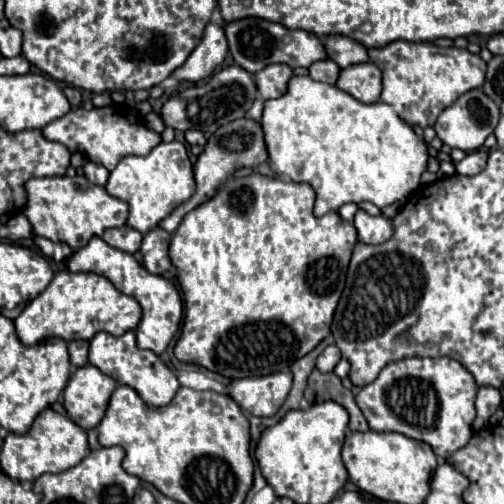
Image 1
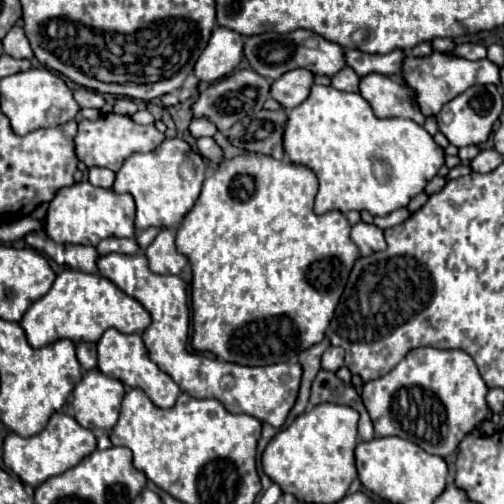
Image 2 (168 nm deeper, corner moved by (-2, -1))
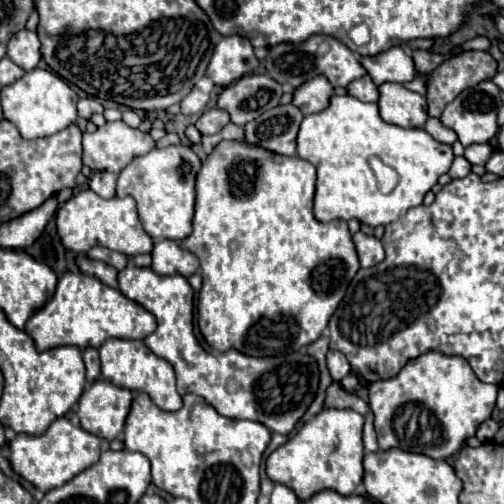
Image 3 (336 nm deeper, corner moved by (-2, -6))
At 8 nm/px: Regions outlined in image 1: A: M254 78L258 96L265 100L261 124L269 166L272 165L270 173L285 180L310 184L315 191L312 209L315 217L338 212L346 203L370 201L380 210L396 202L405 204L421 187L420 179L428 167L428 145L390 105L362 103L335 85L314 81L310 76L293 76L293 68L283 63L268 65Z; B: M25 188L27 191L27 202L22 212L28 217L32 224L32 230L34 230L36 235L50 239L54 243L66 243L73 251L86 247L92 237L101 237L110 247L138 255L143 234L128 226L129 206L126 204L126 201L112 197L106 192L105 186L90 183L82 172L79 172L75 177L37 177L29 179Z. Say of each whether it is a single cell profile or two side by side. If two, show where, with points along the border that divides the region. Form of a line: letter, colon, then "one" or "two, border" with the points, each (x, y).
A: two, border (292, 75), (287, 84), (287, 90), (283, 94), (276, 98), (265, 100)
B: two, border (127, 224), (107, 228), (101, 236)

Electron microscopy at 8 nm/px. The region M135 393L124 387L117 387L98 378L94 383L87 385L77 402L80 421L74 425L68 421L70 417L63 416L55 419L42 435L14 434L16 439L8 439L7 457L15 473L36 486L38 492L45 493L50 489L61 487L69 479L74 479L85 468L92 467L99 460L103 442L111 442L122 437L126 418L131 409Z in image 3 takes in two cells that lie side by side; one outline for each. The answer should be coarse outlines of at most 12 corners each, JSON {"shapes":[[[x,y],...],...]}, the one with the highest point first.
{"shapes":[[[98,378],[77,402],[82,429],[122,437],[135,393]],[[55,419],[6,444],[14,472],[40,493],[100,458],[103,441]]]}

